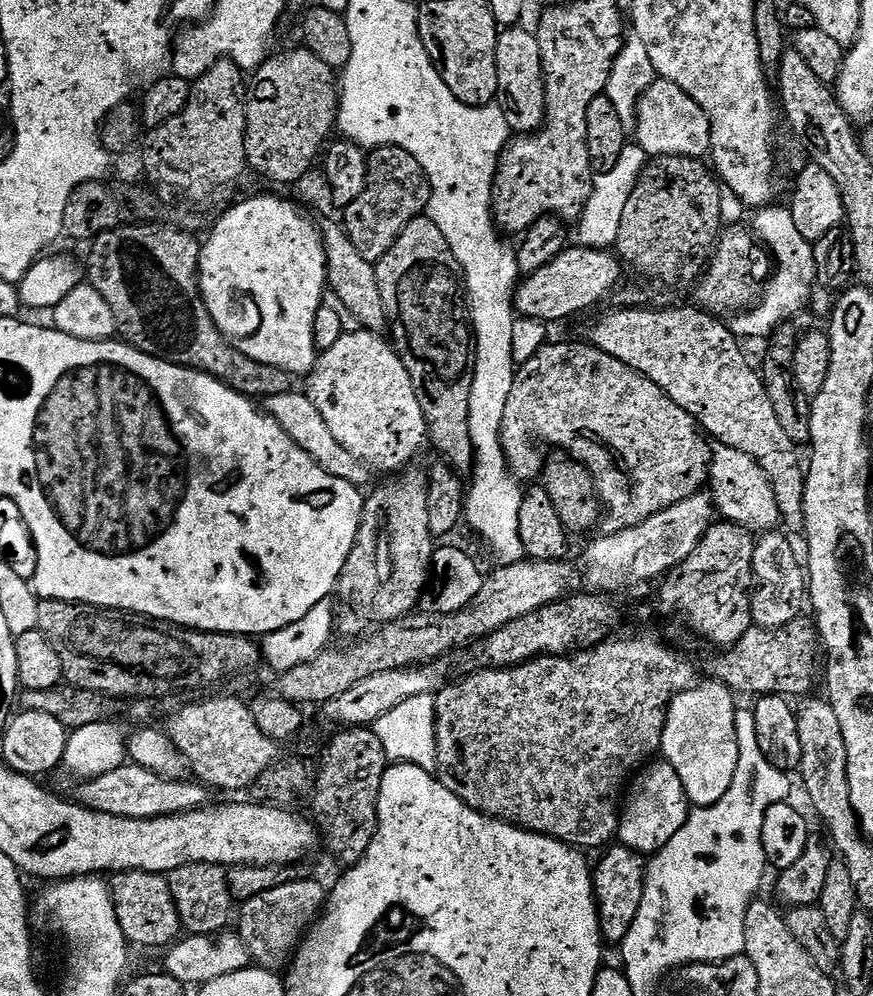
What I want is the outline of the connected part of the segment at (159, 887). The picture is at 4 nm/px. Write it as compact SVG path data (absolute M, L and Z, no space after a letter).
M143 870L118 872L111 877L110 887L114 910L118 914L118 926L122 926L122 934L129 945L164 950L181 939L180 919L170 894L167 875Z

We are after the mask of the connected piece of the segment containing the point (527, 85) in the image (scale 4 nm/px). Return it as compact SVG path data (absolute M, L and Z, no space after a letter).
M508 26L498 38L498 94L495 103L506 114L509 129L516 134L531 134L544 127L544 63L535 31L527 32L524 26Z

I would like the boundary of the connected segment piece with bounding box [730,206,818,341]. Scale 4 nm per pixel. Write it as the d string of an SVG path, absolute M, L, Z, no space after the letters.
M765 206L755 213L756 228L754 232L766 245L771 259L774 261L774 275L763 293L762 299L755 306L733 315L730 327L738 338L749 336L752 340L763 341L782 324L787 324L800 311L807 309L812 303L813 293L817 291L816 263L814 262L813 241L802 238L798 234L798 226L794 226L791 207L776 208Z

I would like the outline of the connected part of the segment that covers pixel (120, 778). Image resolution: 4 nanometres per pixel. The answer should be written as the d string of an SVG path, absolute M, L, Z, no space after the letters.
M126 762L110 774L81 783L79 803L102 814L114 814L118 818L162 818L177 816L183 812L193 812L209 803L209 789L199 782L187 780L167 780L137 764Z

